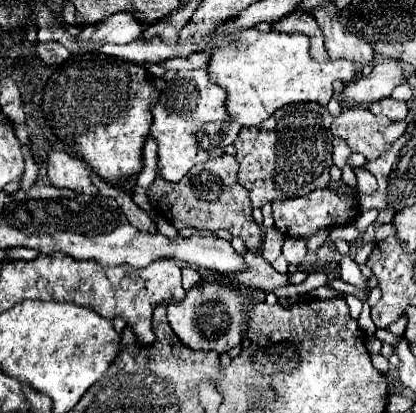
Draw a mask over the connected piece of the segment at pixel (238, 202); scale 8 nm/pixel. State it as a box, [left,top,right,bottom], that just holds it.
[149,155,261,253]

